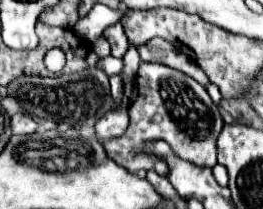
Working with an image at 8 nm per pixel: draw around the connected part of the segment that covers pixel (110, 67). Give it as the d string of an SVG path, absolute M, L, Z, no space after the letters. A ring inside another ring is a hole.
M109 55L109 57L105 57L105 59L101 59L97 65L105 71L105 75L107 75L107 77L111 77L111 75L119 75L119 73L121 73L121 69L123 69L123 61L115 57L111 57L111 55Z

